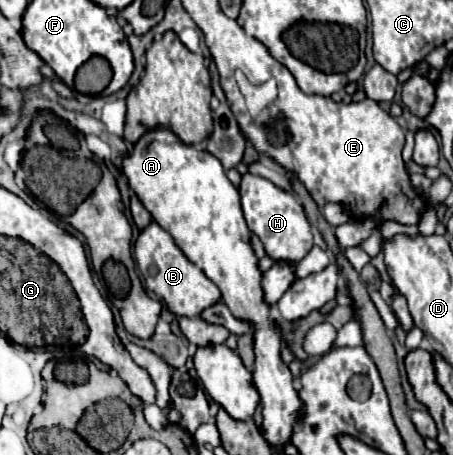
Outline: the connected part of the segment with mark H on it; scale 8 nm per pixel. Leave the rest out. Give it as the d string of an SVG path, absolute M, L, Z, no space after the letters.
M247 173L241 177L239 195L241 195L247 227L261 239L267 255L273 261L299 263L313 249L313 235L311 235L309 221L305 217L301 203L297 203L293 193L279 189L277 185L273 185L263 177Z

